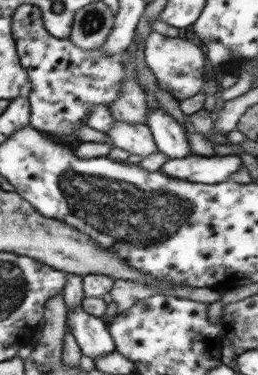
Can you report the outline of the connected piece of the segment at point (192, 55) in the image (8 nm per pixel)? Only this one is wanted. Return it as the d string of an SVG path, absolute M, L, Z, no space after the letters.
M151 31L145 39L144 56L151 67L160 88L170 92L179 101L190 98L203 90L206 76L206 50L195 39L168 37Z

